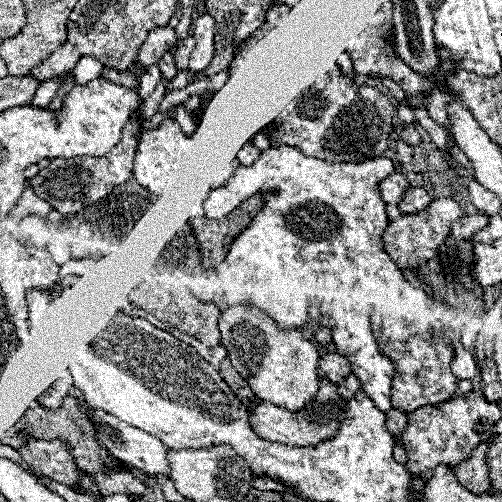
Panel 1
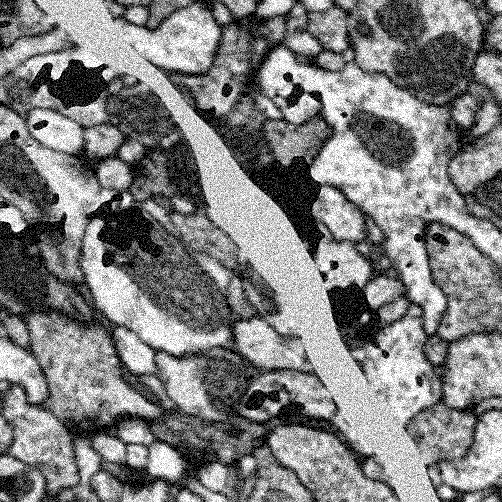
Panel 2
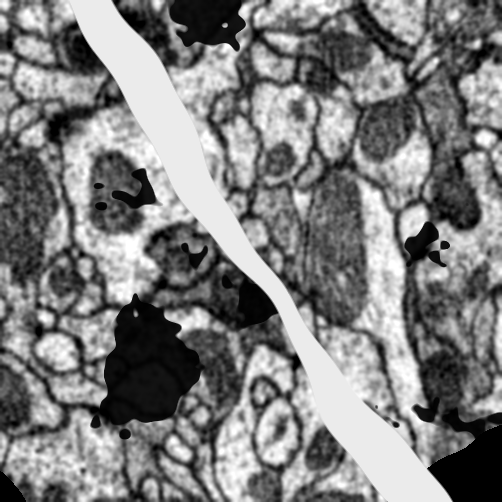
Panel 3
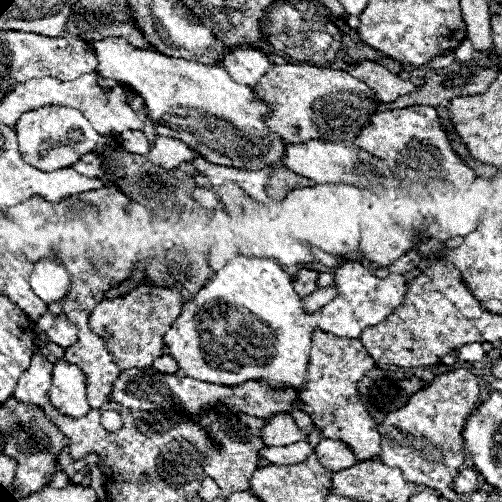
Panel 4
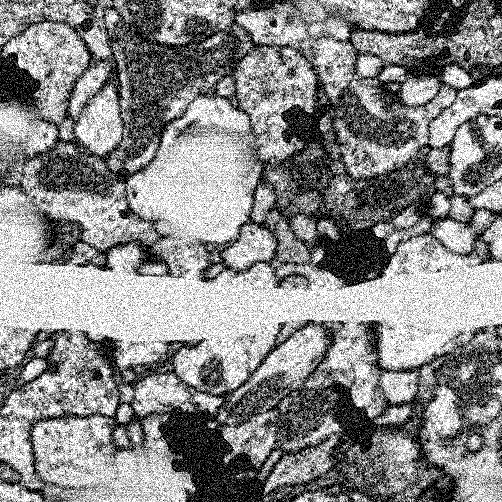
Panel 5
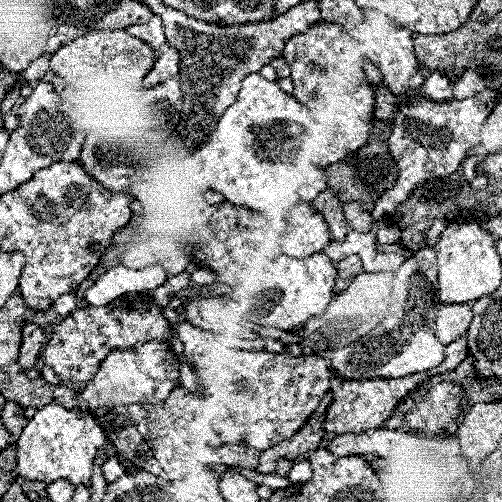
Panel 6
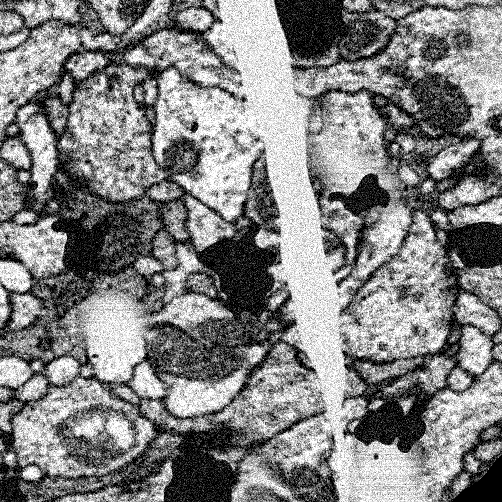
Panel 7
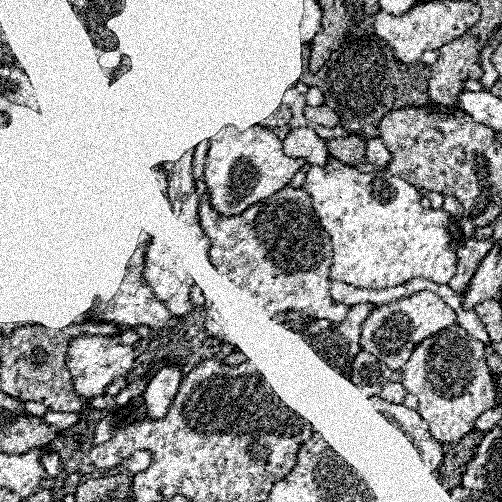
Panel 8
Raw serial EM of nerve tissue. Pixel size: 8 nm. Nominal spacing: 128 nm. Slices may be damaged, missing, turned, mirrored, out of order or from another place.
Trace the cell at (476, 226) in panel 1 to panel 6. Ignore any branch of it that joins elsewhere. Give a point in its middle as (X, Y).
(232, 242)

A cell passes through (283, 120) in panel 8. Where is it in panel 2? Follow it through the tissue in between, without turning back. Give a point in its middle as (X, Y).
(235, 293)

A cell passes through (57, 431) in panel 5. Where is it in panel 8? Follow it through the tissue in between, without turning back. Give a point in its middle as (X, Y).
(96, 360)

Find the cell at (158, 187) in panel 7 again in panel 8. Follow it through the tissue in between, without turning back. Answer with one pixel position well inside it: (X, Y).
(378, 155)

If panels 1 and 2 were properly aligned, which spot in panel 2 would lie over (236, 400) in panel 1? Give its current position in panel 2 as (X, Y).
(247, 327)

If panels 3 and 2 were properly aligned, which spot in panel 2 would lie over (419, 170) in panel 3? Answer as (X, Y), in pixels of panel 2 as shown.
(161, 377)

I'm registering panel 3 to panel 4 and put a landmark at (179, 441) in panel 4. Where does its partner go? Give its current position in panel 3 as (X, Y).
(8, 247)

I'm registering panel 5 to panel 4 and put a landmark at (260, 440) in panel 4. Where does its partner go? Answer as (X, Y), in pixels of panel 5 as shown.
(103, 92)

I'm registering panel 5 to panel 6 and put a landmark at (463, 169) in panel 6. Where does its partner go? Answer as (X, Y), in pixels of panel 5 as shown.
(417, 167)

